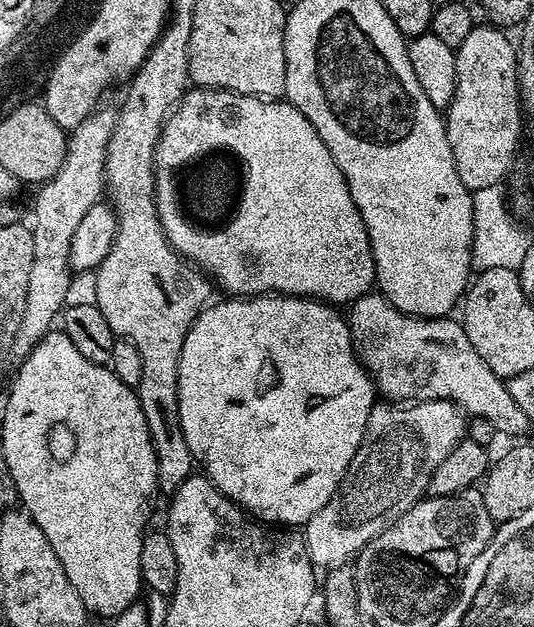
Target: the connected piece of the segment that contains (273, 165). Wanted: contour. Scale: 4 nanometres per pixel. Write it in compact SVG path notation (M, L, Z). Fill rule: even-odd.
M189 88L185 90L183 98L176 103L168 119L164 121L164 127L160 134L172 134L166 138L164 146L156 146L156 150L172 150L168 156L168 164L172 166L172 170L176 170L176 166L180 166L180 162L188 162L188 158L196 158L196 154L204 154L204 150L210 150L212 146L232 146L232 150L238 151L248 161L248 166L252 166L252 174L248 174L246 180L248 182L248 194L242 194L244 210L240 210L240 218L231 218L225 225L228 226L225 230L203 230L200 227L203 225L200 224L193 224L190 228L186 228L180 222L180 218L172 218L172 222L160 222L162 232L168 243L176 250L181 251L184 257L197 267L205 268L204 266L208 266L209 271L207 270L207 273L211 275L214 282L214 277L216 277L216 282L222 289L228 290L224 292L232 296L294 294L305 298L323 300L329 304L341 304L340 302L351 304L373 289L376 281L376 265L372 259L372 249L366 232L366 224L362 224L358 208L354 204L354 196L350 196L350 188L342 176L342 168L338 168L334 156L330 156L330 148L326 148L326 144L322 140L322 136L318 136L314 124L310 124L310 120L306 120L306 116L302 116L302 112L298 112L298 108L294 108L291 102L255 98L249 94L235 94L232 90Z

